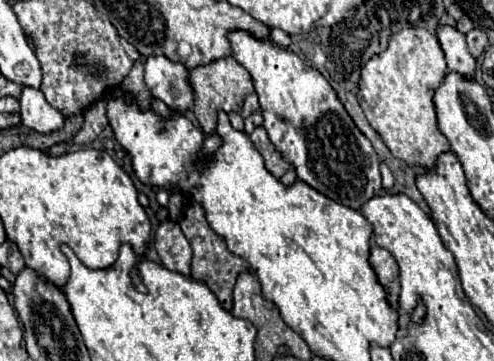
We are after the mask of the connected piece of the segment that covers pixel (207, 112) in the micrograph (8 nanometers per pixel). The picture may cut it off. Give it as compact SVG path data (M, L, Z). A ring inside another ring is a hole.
M231 56L213 60L211 64L205 64L205 66L191 68L189 70L189 84L195 94L191 110L193 110L199 126L207 134L211 134L217 124L217 110L219 108L223 108L225 112L239 112L245 96L253 92L253 82L251 82L249 72L245 72L245 68L241 68L241 64L237 64Z

